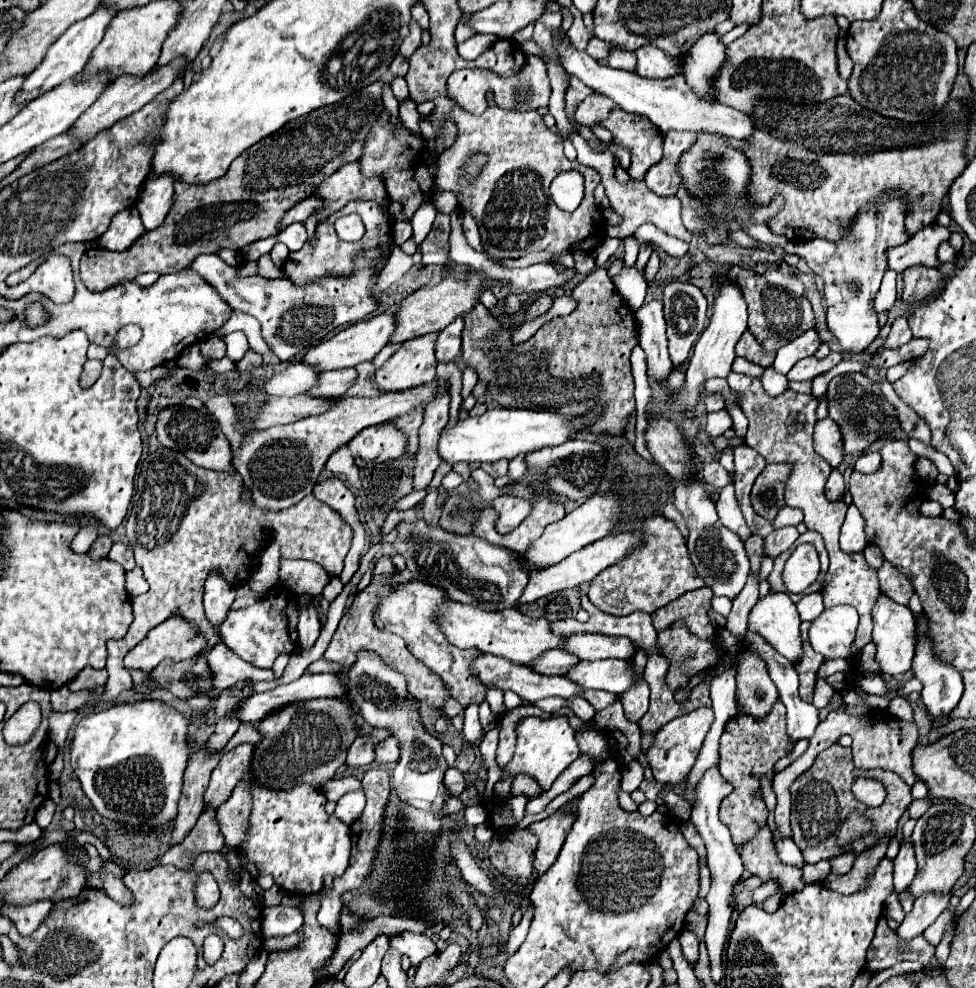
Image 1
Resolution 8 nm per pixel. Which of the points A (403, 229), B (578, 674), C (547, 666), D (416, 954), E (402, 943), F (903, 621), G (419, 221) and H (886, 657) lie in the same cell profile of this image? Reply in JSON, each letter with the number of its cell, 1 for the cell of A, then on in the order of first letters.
{"A":1,"B":2,"C":3,"D":4,"E":4,"F":5,"G":6,"H":5}

